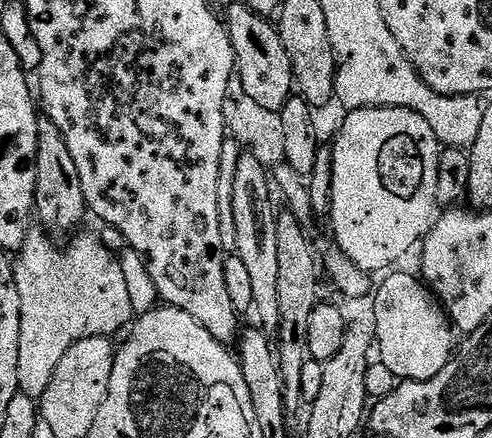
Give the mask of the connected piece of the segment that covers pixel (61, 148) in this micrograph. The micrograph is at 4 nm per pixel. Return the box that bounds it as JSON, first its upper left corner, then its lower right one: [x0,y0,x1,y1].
[34,118,88,238]

